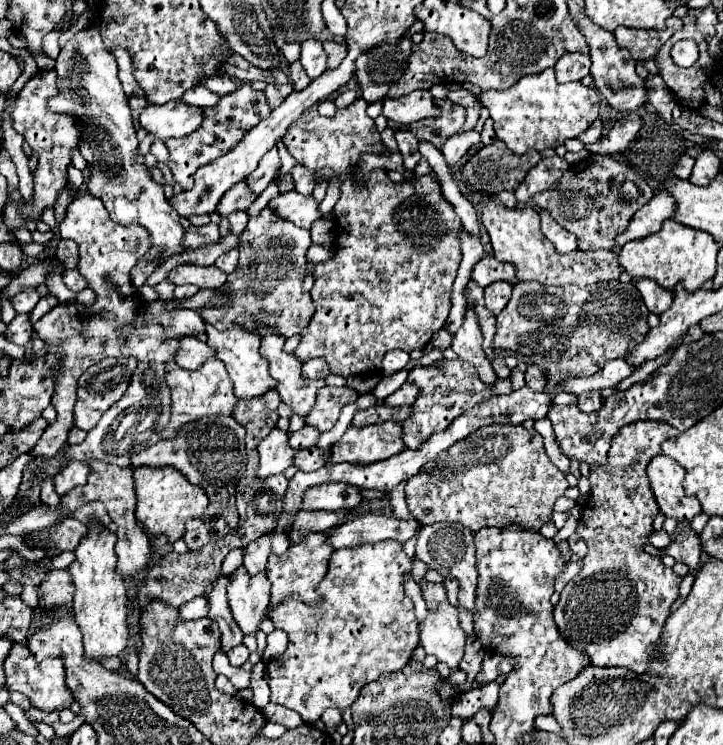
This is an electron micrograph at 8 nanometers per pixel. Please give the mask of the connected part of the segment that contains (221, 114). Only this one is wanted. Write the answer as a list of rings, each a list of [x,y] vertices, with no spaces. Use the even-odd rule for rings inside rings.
[[[240,84],[236,92],[228,94],[228,96],[222,96],[218,106],[214,108],[204,108],[204,122],[202,126],[188,134],[186,138],[168,138],[164,144],[168,148],[168,168],[172,170],[174,174],[174,180],[184,188],[184,190],[190,190],[194,186],[194,172],[204,166],[206,162],[212,162],[214,158],[230,152],[240,140],[242,136],[252,128],[256,126],[262,116],[268,116],[270,114],[270,108],[266,104],[266,98],[264,98],[264,92],[258,92],[254,90],[250,84]]]

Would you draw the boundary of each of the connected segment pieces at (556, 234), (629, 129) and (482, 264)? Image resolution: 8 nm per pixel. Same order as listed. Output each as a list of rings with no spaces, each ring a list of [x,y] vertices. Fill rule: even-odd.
[[[540,210],[540,218],[542,218],[542,234],[554,244],[558,254],[568,254],[578,248],[576,236],[570,234],[566,228],[562,228],[546,210]]]
[[[636,112],[628,114],[626,118],[618,120],[612,130],[600,138],[598,142],[594,144],[588,144],[586,150],[592,152],[592,154],[602,154],[602,156],[610,156],[610,154],[618,154],[618,152],[624,152],[626,146],[634,140],[634,136],[638,134],[642,122],[640,122],[640,116]]]
[[[484,256],[472,270],[472,280],[486,288],[490,286],[492,282],[498,282],[498,280],[506,280],[510,284],[518,284],[520,280],[516,278],[514,274],[514,266],[510,264],[504,264],[504,262],[498,262],[496,258],[490,258],[490,256]]]

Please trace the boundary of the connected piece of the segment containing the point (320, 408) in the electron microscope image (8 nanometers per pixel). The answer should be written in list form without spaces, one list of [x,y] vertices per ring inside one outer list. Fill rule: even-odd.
[[[326,386],[317,393],[315,405],[305,419],[305,423],[321,432],[330,431],[337,422],[340,410],[356,400],[358,400],[358,392],[348,386],[344,388]]]

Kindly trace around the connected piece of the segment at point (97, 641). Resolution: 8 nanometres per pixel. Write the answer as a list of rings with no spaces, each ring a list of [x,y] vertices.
[[[100,524],[90,526],[88,536],[74,550],[76,562],[70,566],[74,578],[74,620],[82,630],[84,656],[90,660],[104,660],[108,656],[122,656],[128,646],[128,610],[126,610],[126,586],[120,574],[116,574],[116,534],[110,534],[108,528]]]

